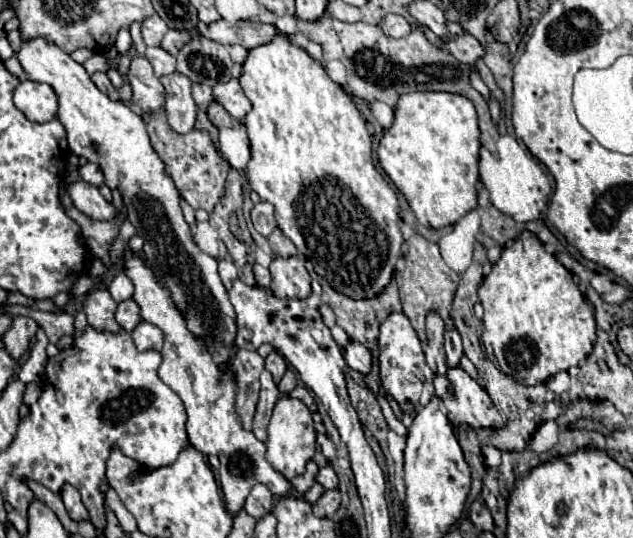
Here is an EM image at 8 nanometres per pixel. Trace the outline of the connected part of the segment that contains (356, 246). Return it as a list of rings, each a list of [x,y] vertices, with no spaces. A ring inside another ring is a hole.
[[[277,35],[271,43],[251,49],[239,81],[253,103],[253,111],[245,117],[251,139],[251,161],[247,165],[251,189],[261,201],[275,205],[275,219],[283,235],[295,243],[307,261],[313,263],[315,273],[335,291],[351,299],[377,297],[389,285],[401,257],[401,209],[395,191],[373,165],[371,135],[351,95],[331,81],[323,67],[285,35]]]

